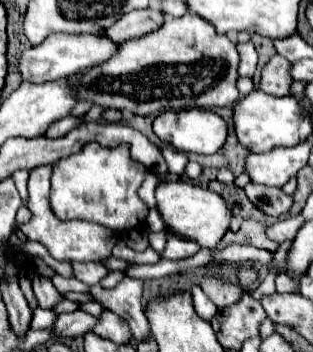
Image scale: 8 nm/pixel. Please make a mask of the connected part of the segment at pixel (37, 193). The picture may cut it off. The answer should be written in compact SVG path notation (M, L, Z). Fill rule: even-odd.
M42 165L30 171L28 177L28 203L26 207L32 211L32 219L18 229L34 241L42 241L50 255L58 261L106 261L112 257L112 247L118 243L118 233L112 229L104 229L104 225L88 223L88 221L60 221L54 217L48 203L48 185L50 185L52 165Z

